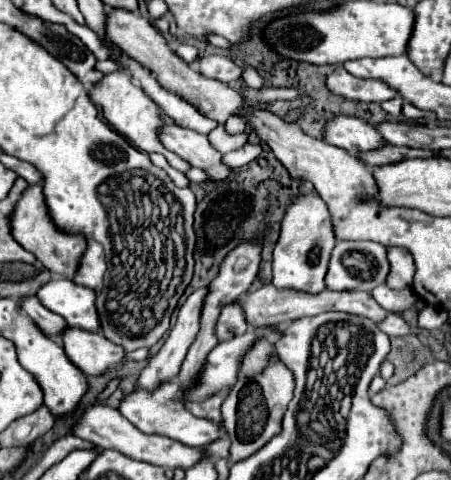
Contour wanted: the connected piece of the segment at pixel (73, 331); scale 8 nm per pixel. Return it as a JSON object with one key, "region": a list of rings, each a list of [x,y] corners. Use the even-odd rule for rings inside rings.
{"region":[[[68,327],[62,331],[62,345],[68,359],[86,375],[102,375],[124,359],[122,347],[94,331]]]}

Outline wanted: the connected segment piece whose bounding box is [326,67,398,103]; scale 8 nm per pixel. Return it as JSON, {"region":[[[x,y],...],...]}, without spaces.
{"region":[[[338,67],[334,73],[330,73],[326,79],[326,85],[336,95],[342,95],[354,101],[366,101],[366,103],[372,103],[372,101],[382,103],[398,95],[398,91],[392,89],[388,83],[380,79],[362,79],[362,77],[350,75],[344,67]]]}

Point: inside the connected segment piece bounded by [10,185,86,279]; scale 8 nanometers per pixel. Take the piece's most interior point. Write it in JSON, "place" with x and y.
{"place":[30,225]}

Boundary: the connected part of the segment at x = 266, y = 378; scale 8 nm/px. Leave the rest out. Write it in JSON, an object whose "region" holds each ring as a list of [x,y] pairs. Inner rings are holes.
{"region":[[[278,355],[270,357],[262,373],[254,377],[238,377],[238,383],[230,389],[228,397],[222,403],[222,419],[226,423],[226,431],[232,441],[230,463],[250,457],[280,431],[282,415],[292,399],[292,391],[294,391],[294,373],[284,365],[284,361]]]}

